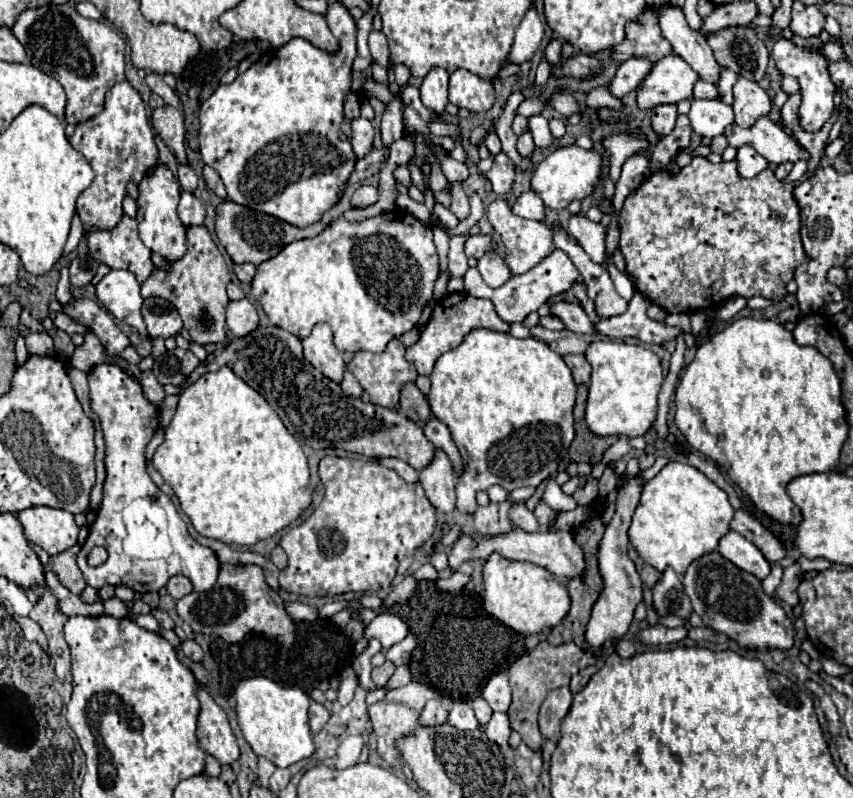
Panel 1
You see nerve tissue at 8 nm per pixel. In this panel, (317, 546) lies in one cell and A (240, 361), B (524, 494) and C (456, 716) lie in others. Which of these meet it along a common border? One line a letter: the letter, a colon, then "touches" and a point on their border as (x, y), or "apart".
A: touches (362, 457)
B: apart
C: apart

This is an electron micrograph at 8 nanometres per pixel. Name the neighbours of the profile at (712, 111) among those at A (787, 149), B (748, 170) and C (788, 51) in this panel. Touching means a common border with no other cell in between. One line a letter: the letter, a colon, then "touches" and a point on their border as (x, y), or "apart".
A: touches (727, 127)
B: apart
C: apart

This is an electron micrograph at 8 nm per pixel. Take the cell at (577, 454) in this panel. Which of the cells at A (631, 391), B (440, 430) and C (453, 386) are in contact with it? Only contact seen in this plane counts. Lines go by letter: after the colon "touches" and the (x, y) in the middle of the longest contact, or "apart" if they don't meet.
A: touches (586, 422)
B: apart
C: touches (574, 422)

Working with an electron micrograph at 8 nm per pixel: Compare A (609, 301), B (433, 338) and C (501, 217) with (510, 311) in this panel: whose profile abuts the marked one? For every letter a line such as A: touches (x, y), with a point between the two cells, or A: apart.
A: touches (569, 258)
B: touches (489, 302)
C: touches (533, 265)

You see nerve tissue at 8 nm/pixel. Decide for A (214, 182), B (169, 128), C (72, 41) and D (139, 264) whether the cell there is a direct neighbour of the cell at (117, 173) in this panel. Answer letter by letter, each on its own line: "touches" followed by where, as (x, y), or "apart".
A: apart
B: touches (151, 125)
C: touches (103, 103)
D: touches (107, 230)

